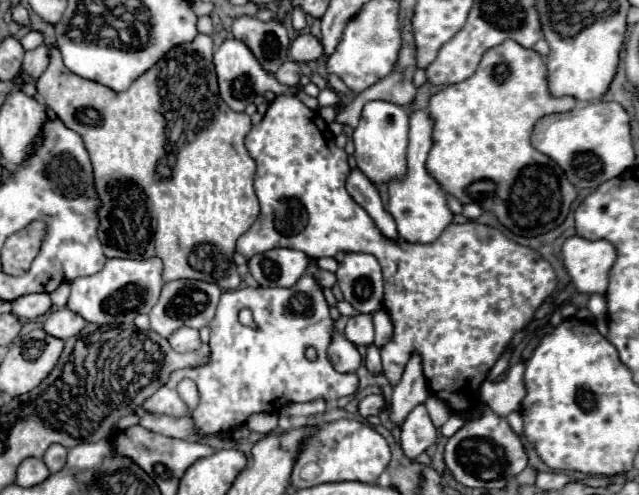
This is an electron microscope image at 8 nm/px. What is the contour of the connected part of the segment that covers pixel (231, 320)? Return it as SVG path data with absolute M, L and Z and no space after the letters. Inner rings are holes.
M305 274L299 278L299 282L291 288L239 288L233 292L223 292L215 318L209 324L211 328L211 360L203 366L197 368L185 368L179 372L173 372L169 382L159 388L147 402L145 402L145 410L153 412L153 414L167 414L167 416L183 416L189 414L189 406L181 400L181 396L177 394L177 384L185 378L193 380L197 384L197 392L199 392L199 404L191 410L191 416L195 420L195 426L199 432L207 434L207 436L215 436L223 430L237 430L241 424L245 424L245 420L251 414L257 412L281 412L281 408L289 402L311 402L317 398L325 398L327 402L337 402L343 396L351 396L355 394L359 380L355 374L351 374L351 378L347 374L339 374L329 358L327 358L327 348L333 340L335 334L335 326L333 320L329 316L329 304L325 302L323 296L323 288L321 282L313 276L313 274ZM241 308L251 308L253 316L255 316L255 328L251 326L243 326L237 320L237 312ZM313 346L317 348L317 360L309 362L305 358L305 348Z

